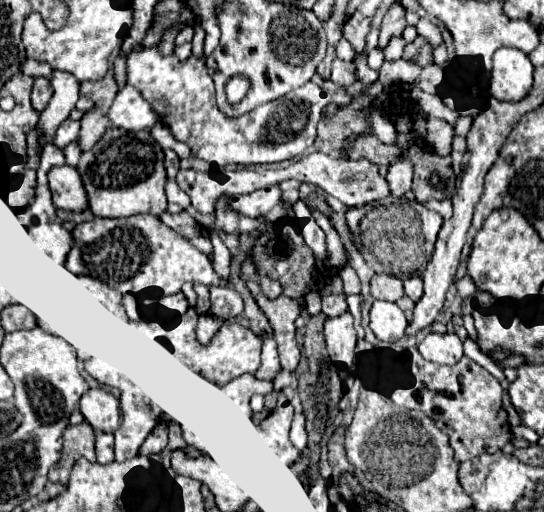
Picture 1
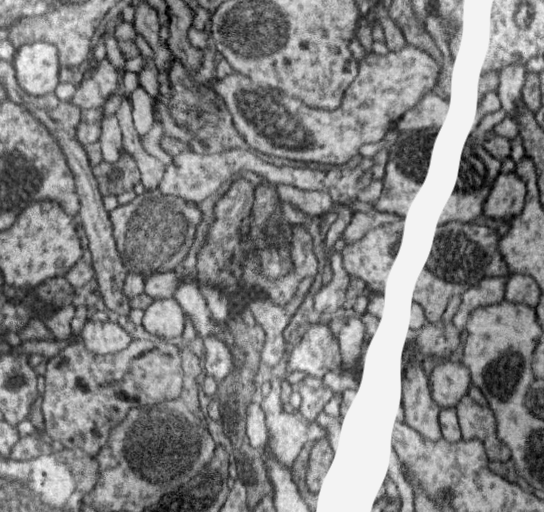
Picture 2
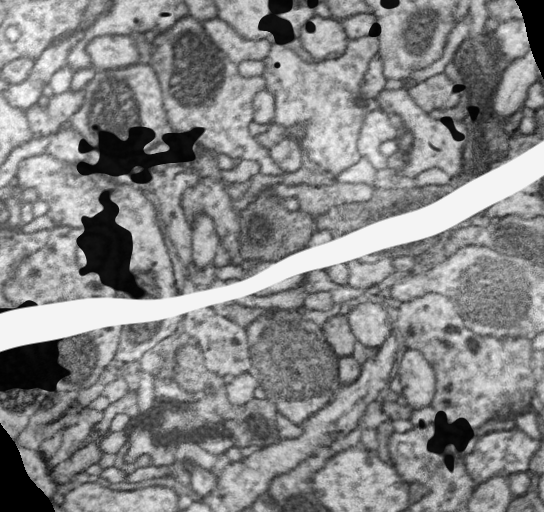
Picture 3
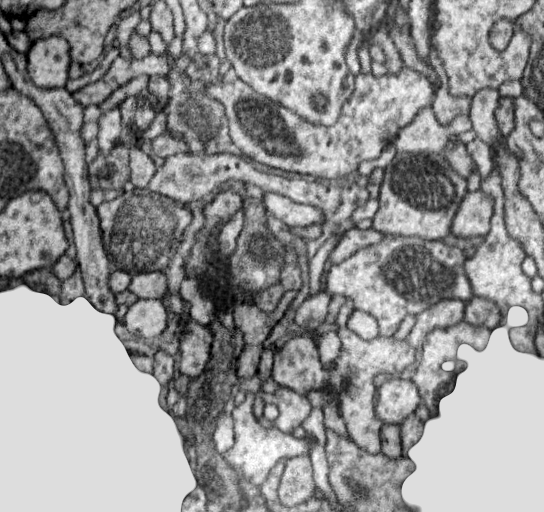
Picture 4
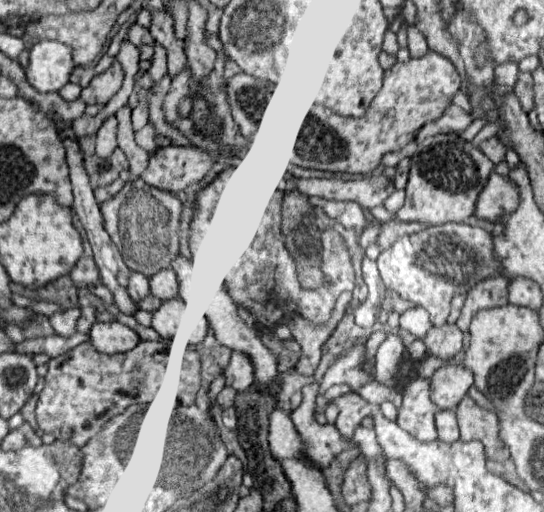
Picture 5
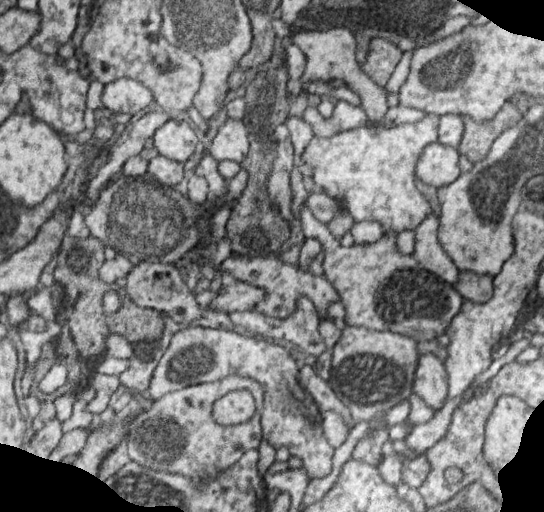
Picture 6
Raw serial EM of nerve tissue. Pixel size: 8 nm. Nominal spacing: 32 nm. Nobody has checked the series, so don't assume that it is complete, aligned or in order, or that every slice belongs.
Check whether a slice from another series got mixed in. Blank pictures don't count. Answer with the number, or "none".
none

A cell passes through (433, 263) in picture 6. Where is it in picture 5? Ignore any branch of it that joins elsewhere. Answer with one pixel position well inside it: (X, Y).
(490, 293)

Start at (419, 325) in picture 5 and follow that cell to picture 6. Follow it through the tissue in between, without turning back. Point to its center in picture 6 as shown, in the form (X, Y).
(364, 232)

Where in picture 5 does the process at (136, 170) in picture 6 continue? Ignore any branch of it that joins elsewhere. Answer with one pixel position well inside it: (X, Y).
(139, 286)

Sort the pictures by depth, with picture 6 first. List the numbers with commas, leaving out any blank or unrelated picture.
6, 3, 1, 4, 2, 5

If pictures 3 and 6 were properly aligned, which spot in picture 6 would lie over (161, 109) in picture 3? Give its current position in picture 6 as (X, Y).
(372, 331)

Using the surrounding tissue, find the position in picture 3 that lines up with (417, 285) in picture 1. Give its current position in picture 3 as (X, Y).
(349, 376)

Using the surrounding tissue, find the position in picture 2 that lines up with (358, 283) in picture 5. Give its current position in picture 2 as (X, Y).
(323, 270)

